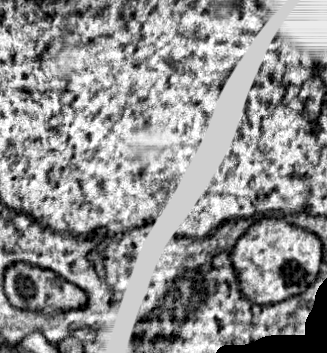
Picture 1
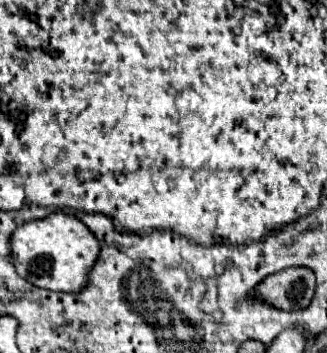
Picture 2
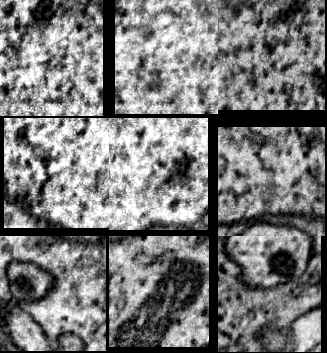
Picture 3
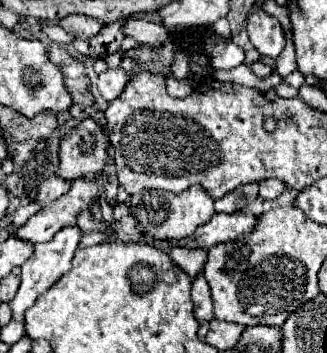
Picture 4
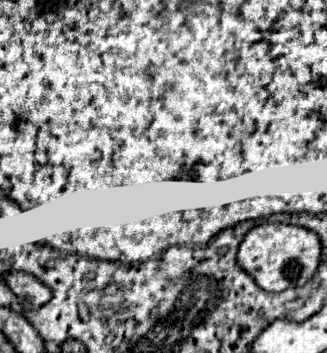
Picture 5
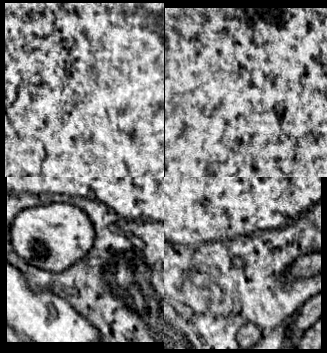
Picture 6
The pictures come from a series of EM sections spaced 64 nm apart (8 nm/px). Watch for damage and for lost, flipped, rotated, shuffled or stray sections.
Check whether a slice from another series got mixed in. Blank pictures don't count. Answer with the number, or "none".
4

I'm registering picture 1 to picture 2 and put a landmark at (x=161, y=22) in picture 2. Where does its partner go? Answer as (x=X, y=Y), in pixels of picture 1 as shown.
(x=155, y=21)

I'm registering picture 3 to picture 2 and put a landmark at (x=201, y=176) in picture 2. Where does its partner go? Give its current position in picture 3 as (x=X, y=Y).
(x=114, y=170)

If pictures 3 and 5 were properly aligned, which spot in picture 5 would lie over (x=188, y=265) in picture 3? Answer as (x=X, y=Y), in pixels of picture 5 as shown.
(x=200, y=282)

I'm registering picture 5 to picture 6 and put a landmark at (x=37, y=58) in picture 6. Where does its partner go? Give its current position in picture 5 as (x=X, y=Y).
(x=293, y=46)

